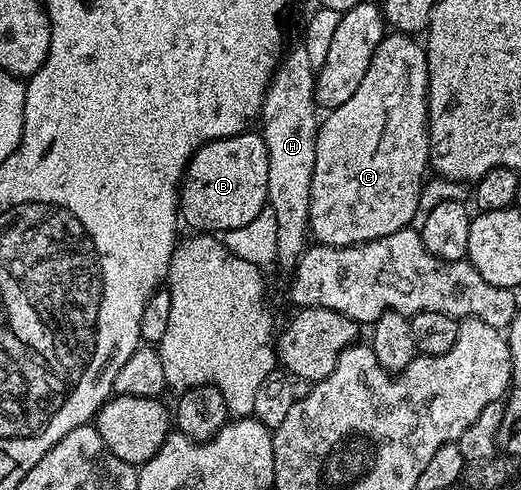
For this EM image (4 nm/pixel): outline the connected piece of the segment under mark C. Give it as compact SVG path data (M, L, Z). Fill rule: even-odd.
M390 32L383 37L380 45L376 48L376 52L372 56L372 64L368 64L368 72L364 72L364 80L360 80L360 88L356 88L356 92L352 92L352 96L348 96L348 100L344 104L337 106L335 110L329 111L321 119L318 128L318 143L316 144L316 164L312 172L312 192L310 193L310 234L315 243L324 246L358 246L362 242L375 242L377 238L383 238L389 234L396 233L397 230L407 229L411 225L410 222L414 218L414 213L418 210L418 197L422 194L422 177L425 176L426 170L428 174L428 163L430 160L430 134L428 131L428 123L426 121L426 89L428 88L428 74L426 72L426 52L421 45L418 46L413 37L407 36L401 32Z

